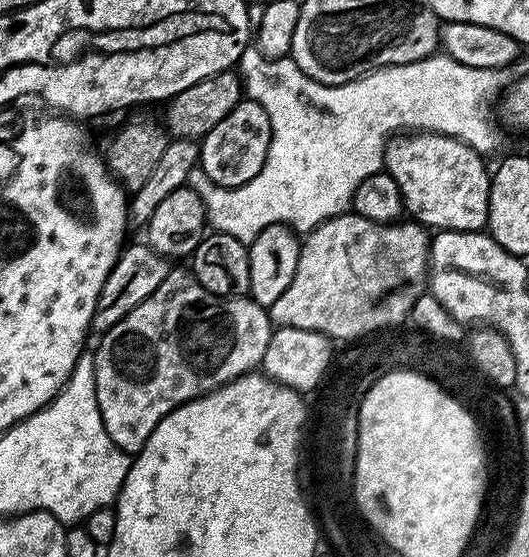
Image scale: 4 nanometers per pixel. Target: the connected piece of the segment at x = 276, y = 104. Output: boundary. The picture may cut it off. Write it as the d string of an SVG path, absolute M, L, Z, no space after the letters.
M255 47L242 51L238 72L247 100L262 106L270 119L274 155L269 155L262 171L258 171L250 183L236 189L216 185L199 167L192 169L188 185L204 200L204 210L208 213L211 228L234 235L245 243L251 243L271 225L286 225L297 234L307 235L324 221L349 212L359 185L384 169L384 148L401 131L441 133L466 142L481 155L494 152L500 145L501 129L494 120L494 106L498 95L503 94L510 81L508 69L466 67L453 57L433 55L414 63L374 69L350 83L323 85L307 77L291 56L269 59Z

